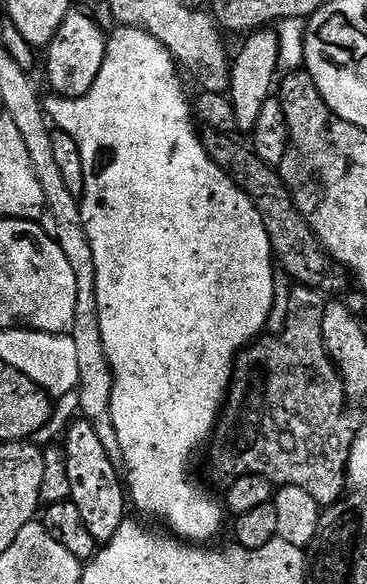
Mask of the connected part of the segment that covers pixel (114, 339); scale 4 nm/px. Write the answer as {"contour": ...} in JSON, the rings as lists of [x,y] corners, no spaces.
{"contour":[[[118,26],[109,33],[106,41],[106,57],[104,58],[104,66],[100,66],[100,74],[96,74],[96,82],[92,82],[92,90],[88,90],[88,94],[83,96],[60,96],[57,94],[47,95],[44,100],[44,107],[46,109],[47,117],[52,121],[53,127],[60,132],[67,132],[72,138],[76,138],[76,146],[80,146],[80,158],[84,158],[84,190],[80,197],[82,205],[82,221],[84,222],[84,230],[88,234],[88,242],[92,246],[92,258],[96,258],[96,306],[98,307],[98,317],[100,318],[100,338],[104,346],[104,354],[110,363],[110,372],[114,375],[114,389],[112,390],[112,406],[111,412],[113,414],[113,426],[116,430],[116,438],[120,442],[120,450],[118,456],[120,457],[121,467],[124,469],[124,487],[128,493],[128,500],[131,505],[134,504],[146,516],[155,516],[158,520],[163,520],[167,524],[165,527],[169,529],[175,537],[181,538],[186,542],[210,542],[213,536],[218,536],[222,532],[222,516],[224,517],[224,504],[221,499],[214,500],[214,496],[206,488],[201,488],[196,481],[190,480],[190,459],[194,456],[194,451],[198,447],[205,445],[207,441],[214,435],[214,426],[218,422],[218,417],[222,410],[222,405],[226,402],[226,394],[230,387],[230,373],[234,368],[234,357],[247,347],[255,338],[263,335],[266,323],[268,322],[269,312],[274,307],[274,275],[276,273],[276,264],[272,259],[270,250],[270,239],[268,238],[268,230],[264,230],[264,222],[260,222],[260,214],[256,210],[256,206],[251,200],[245,196],[243,192],[234,185],[228,178],[228,174],[224,170],[220,170],[220,166],[216,166],[216,162],[212,162],[212,158],[208,158],[208,154],[202,145],[202,137],[196,131],[194,132],[194,124],[196,125],[196,116],[192,111],[191,101],[186,101],[186,92],[182,89],[182,84],[178,81],[178,72],[180,73],[179,65],[176,63],[170,51],[162,47],[162,43],[154,38],[152,34],[146,32],[144,28],[131,28],[127,26]]]}

